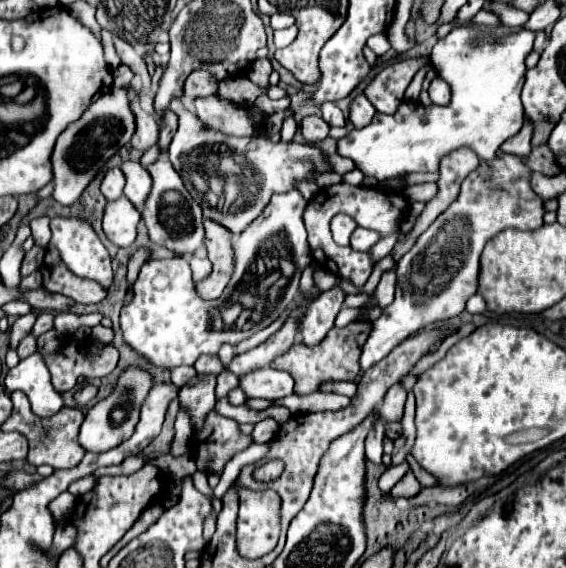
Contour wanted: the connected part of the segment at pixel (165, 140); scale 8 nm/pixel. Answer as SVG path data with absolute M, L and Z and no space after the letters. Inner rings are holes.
M166 112L164 118L162 118L162 130L160 130L160 140L158 140L158 146L160 146L160 152L164 154L168 150L168 144L176 132L176 114L174 112Z

